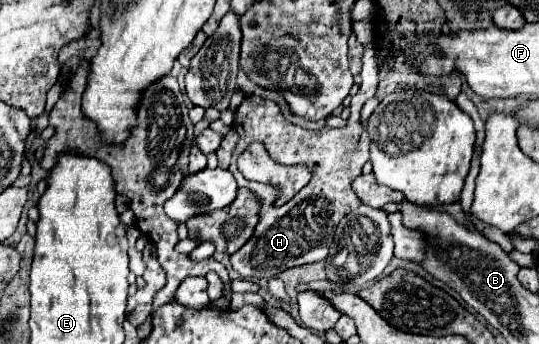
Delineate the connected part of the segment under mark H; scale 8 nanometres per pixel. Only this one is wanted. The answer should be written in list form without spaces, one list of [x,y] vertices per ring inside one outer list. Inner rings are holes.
[[[369,41],[365,45],[363,53],[363,71],[361,71],[361,85],[359,93],[351,99],[351,117],[343,129],[321,129],[321,131],[309,131],[303,127],[297,127],[289,123],[279,105],[271,99],[261,97],[245,97],[243,103],[235,111],[233,129],[239,135],[239,143],[233,149],[229,171],[237,179],[239,187],[249,189],[261,203],[259,209],[259,223],[255,227],[253,237],[231,255],[231,267],[249,281],[259,279],[273,279],[285,269],[323,261],[327,257],[327,247],[331,245],[331,235],[351,209],[359,207],[357,195],[351,191],[351,181],[361,173],[361,167],[365,161],[369,161],[369,137],[367,131],[361,125],[361,107],[367,99],[371,99],[377,91],[377,45]],[[253,141],[261,141],[269,155],[279,163],[305,163],[313,171],[313,181],[309,181],[291,201],[287,201],[281,207],[271,205],[271,191],[273,187],[267,187],[263,183],[247,181],[237,169],[237,157],[239,153]]]

